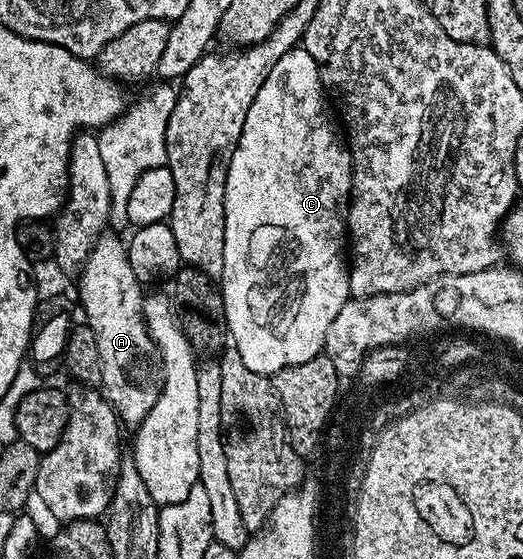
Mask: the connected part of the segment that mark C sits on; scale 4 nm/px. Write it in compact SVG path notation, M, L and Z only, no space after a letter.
M297 45L297 46L295 46L295 47L293 47L293 48L292 48L292 50L291 50L291 51L288 51L288 52L287 52L287 53L286 53L286 54L284 54L284 55L283 55L283 56L282 56L282 57L278 57L278 65L274 65L274 69L270 69L270 73L269 73L269 74L268 74L268 76L267 76L267 77L266 77L266 81L265 81L265 82L264 82L264 84L263 84L263 85L262 85L262 89L258 89L258 97L254 97L254 105L250 105L250 113L246 113L246 125L242 125L242 137L241 137L241 138L240 138L240 140L239 140L239 141L238 141L238 145L237 145L237 146L236 146L236 148L235 148L235 149L234 149L234 153L233 153L233 154L232 154L232 160L231 160L231 161L230 161L230 165L229 165L229 166L228 166L228 176L227 176L227 177L226 177L226 197L225 197L225 198L224 198L224 216L225 216L225 217L226 217L226 241L225 241L225 242L224 242L224 252L223 252L223 253L222 253L222 273L221 273L221 274L220 274L220 278L219 278L219 280L218 280L218 286L219 286L219 289L220 289L220 292L221 292L221 293L222 293L222 297L223 297L223 298L224 298L224 308L225 308L225 309L226 309L226 321L227 321L227 322L228 322L228 334L229 334L229 336L230 336L230 339L231 339L231 342L232 342L232 343L233 343L233 344L234 344L234 350L236 350L236 352L237 352L237 353L238 353L238 357L242 357L242 365L246 365L246 369L251 369L251 371L252 371L252 372L254 372L254 373L258 373L258 374L259 374L259 375L267 375L267 376L269 376L269 377L271 377L271 376L274 376L274 375L277 375L277 373L278 373L278 372L280 372L280 371L281 371L281 370L282 370L282 369L286 369L286 368L287 368L287 367L289 367L289 366L290 366L290 365L302 365L302 361L310 361L310 357L314 357L314 356L315 356L315 355L318 355L318 354L321 354L321 352L323 352L323 350L324 350L324 342L325 342L325 341L326 341L326 331L327 331L327 330L328 330L328 329L330 329L330 325L331 325L331 324L333 324L333 322L334 322L334 317L338 317L338 313L339 313L339 311L340 311L340 310L341 310L341 309L342 309L342 305L346 305L346 304L347 304L347 303L348 303L348 300L349 300L349 298L350 298L350 292L349 292L349 290L348 290L348 272L349 272L349 270L350 270L350 263L349 263L349 260L348 260L348 259L347 259L347 258L346 258L346 248L347 248L347 247L348 247L348 246L349 246L349 243L350 243L350 240L349 240L349 238L348 238L348 236L347 236L347 233L348 233L348 221L347 221L347 217L348 217L348 204L349 204L349 202L350 202L350 196L351 196L351 193L352 193L352 153L351 153L351 151L349 151L349 150L348 150L348 145L347 145L347 142L345 142L345 140L344 140L344 139L343 139L343 138L342 138L342 135L341 135L341 132L340 132L340 131L339 131L339 130L338 130L338 127L337 127L337 124L336 124L336 123L335 123L335 122L334 122L334 119L333 119L333 123L334 123L334 124L332 124L332 119L331 119L331 117L330 117L330 116L328 116L328 107L327 107L327 106L328 106L328 107L329 107L329 104L328 104L328 103L327 103L327 102L326 102L326 92L325 92L325 90L324 90L324 86L323 86L323 85L322 85L322 81L321 81L321 80L320 80L320 70L319 70L319 69L318 69L318 65L317 65L317 64L316 64L316 62L315 62L315 61L314 61L314 57L310 57L310 53L309 53L309 52L308 52L308 51L306 51L306 50L304 50L304 48L303 48L303 46L300 46L300 45Z

